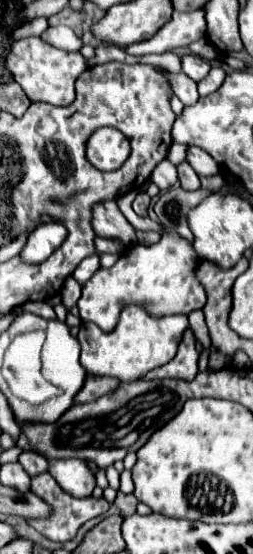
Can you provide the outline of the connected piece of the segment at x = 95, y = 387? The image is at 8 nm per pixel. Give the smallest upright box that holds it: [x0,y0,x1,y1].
[74,376,120,404]

